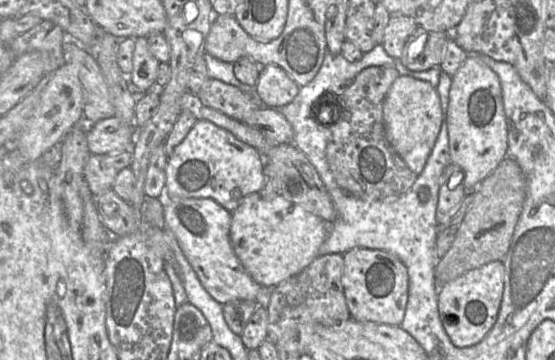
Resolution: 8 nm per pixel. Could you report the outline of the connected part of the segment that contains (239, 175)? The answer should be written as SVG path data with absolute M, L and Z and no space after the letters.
M198 120L168 158L165 194L179 198L212 199L233 212L244 198L259 193L263 188L264 164L264 156L259 151L238 140L231 132L210 121Z

